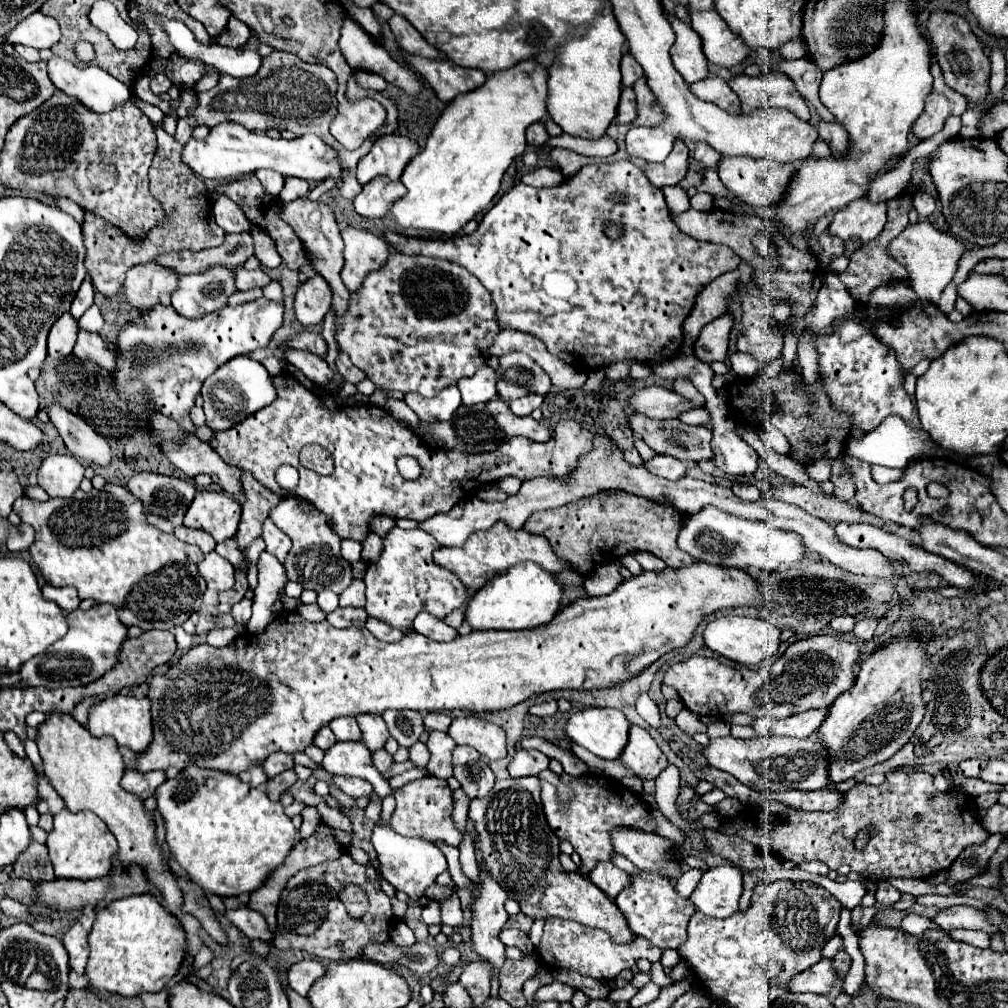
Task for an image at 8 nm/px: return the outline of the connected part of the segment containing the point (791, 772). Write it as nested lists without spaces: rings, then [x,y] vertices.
[[[734,736],[714,738],[706,748],[702,748],[708,764],[732,774],[742,784],[752,786],[760,792],[782,792],[782,790],[820,790],[828,780],[828,758],[824,754],[824,746],[816,738],[780,738],[780,736],[764,736],[764,738],[748,738],[740,740]]]

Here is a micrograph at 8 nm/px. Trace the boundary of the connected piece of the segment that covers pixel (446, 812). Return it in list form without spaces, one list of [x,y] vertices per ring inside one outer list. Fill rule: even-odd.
[[[426,776],[414,782],[404,784],[402,788],[394,790],[394,798],[396,798],[396,810],[390,818],[390,826],[404,834],[404,836],[418,836],[424,840],[432,840],[432,842],[446,842],[450,846],[458,846],[462,836],[460,832],[454,828],[452,824],[452,790],[448,786],[446,780],[440,780],[436,776]]]

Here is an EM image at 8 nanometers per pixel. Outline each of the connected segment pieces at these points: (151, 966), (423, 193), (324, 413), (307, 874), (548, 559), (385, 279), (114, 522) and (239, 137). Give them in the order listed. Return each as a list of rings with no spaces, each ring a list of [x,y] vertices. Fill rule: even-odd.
[[[152,894],[128,896],[122,900],[114,900],[108,906],[98,908],[94,926],[88,934],[90,958],[86,964],[86,976],[90,978],[90,986],[94,992],[112,992],[120,996],[138,996],[140,992],[160,992],[164,990],[172,978],[178,974],[178,968],[186,950],[186,936],[180,922],[168,914]]]
[[[532,60],[518,62],[508,70],[494,72],[486,78],[486,82],[460,98],[452,100],[448,108],[442,112],[438,122],[434,124],[426,146],[408,162],[400,182],[406,186],[406,194],[398,198],[390,206],[390,216],[404,230],[414,232],[430,232],[440,236],[456,236],[470,220],[476,218],[478,212],[486,210],[492,198],[500,190],[500,180],[514,156],[520,156],[526,148],[524,132],[530,124],[542,120],[546,114],[546,70]]]
[[[276,376],[272,378],[276,388],[276,400],[260,412],[248,416],[230,432],[214,434],[212,446],[220,458],[230,466],[246,468],[258,482],[264,482],[278,496],[300,496],[316,506],[330,522],[332,530],[340,538],[364,542],[370,534],[370,522],[378,514],[402,516],[412,520],[428,520],[436,514],[452,510],[462,498],[474,494],[474,486],[496,482],[504,476],[518,476],[528,480],[540,474],[568,474],[576,466],[578,456],[592,446],[592,432],[580,432],[580,424],[574,420],[560,420],[556,432],[548,442],[532,442],[530,438],[512,438],[494,450],[492,454],[456,454],[446,450],[430,450],[424,442],[412,434],[412,430],[400,426],[386,408],[380,406],[340,406],[328,410],[320,398],[306,390],[300,382]],[[306,444],[320,444],[334,456],[336,474],[320,476],[300,464],[298,454]],[[400,456],[414,456],[422,466],[420,480],[404,480],[396,470]],[[280,464],[298,468],[300,482],[294,490],[284,490],[274,480],[274,470]]]
[[[348,852],[336,860],[300,870],[288,880],[278,904],[278,932],[272,940],[278,950],[304,950],[322,960],[350,960],[360,956],[360,948],[370,942],[388,942],[392,924],[392,900],[380,890],[376,868],[356,864]],[[340,884],[360,884],[370,908],[362,918],[352,918],[340,902]]]
[[[496,522],[488,530],[472,532],[468,536],[468,540],[464,542],[464,546],[460,546],[460,548],[442,546],[434,554],[434,562],[438,566],[456,574],[460,578],[460,582],[472,590],[480,590],[492,576],[496,576],[496,574],[500,574],[500,572],[508,570],[510,566],[524,562],[524,560],[538,562],[550,574],[558,574],[558,572],[570,568],[570,564],[566,560],[556,556],[556,552],[552,550],[550,542],[544,536],[534,536],[534,534],[524,532],[524,530],[512,530],[510,526],[504,526],[504,522]]]
[[[392,252],[388,262],[380,268],[380,270],[374,270],[370,272],[364,282],[362,282],[362,288],[358,292],[354,292],[348,300],[348,308],[346,312],[342,314],[342,320],[340,320],[340,326],[336,330],[336,342],[340,346],[340,350],[344,354],[350,356],[352,364],[358,366],[378,388],[386,390],[386,392],[402,392],[402,394],[408,394],[408,392],[416,392],[416,394],[422,394],[422,396],[434,396],[438,394],[440,390],[444,390],[446,386],[450,384],[458,384],[458,380],[462,376],[472,376],[478,368],[486,366],[488,358],[490,358],[490,348],[494,344],[494,338],[500,334],[500,326],[498,326],[498,320],[496,320],[496,306],[492,302],[492,296],[488,294],[488,290],[480,284],[480,280],[476,276],[472,276],[466,268],[462,268],[460,264],[454,264],[454,262],[448,262],[444,258],[428,258],[428,256],[406,256],[406,254],[400,254],[400,252]]]
[[[106,484],[102,490],[92,490],[88,494],[76,490],[72,498],[50,498],[46,502],[22,496],[14,502],[14,512],[36,532],[34,544],[28,552],[44,580],[52,586],[74,586],[80,600],[92,598],[98,604],[112,604],[126,626],[138,626],[142,630],[172,630],[200,608],[206,582],[198,574],[196,564],[202,560],[202,550],[152,526],[144,516],[142,502],[134,498],[128,488]]]
[[[222,122],[222,124],[214,126],[204,140],[196,140],[192,136],[188,140],[188,144],[184,146],[184,162],[192,168],[194,174],[198,174],[202,178],[208,178],[208,180],[236,180],[236,178],[250,176],[260,168],[276,170],[282,176],[298,176],[298,178],[304,178],[308,182],[320,182],[320,180],[326,180],[330,176],[338,176],[338,178],[342,176],[342,168],[338,164],[336,152],[330,146],[326,146],[318,136],[306,134],[306,136],[292,138],[292,140],[270,138],[270,136],[266,136],[266,132],[252,132],[252,130],[244,128],[238,122]]]

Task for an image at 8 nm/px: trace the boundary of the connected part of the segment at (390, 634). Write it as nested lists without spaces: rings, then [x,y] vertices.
[[[368,618],[368,620],[366,620],[366,628],[368,628],[378,640],[382,640],[382,642],[396,642],[396,640],[402,640],[402,636],[404,636],[402,630],[390,626],[390,624],[386,624],[386,622],[378,620],[378,618]]]

